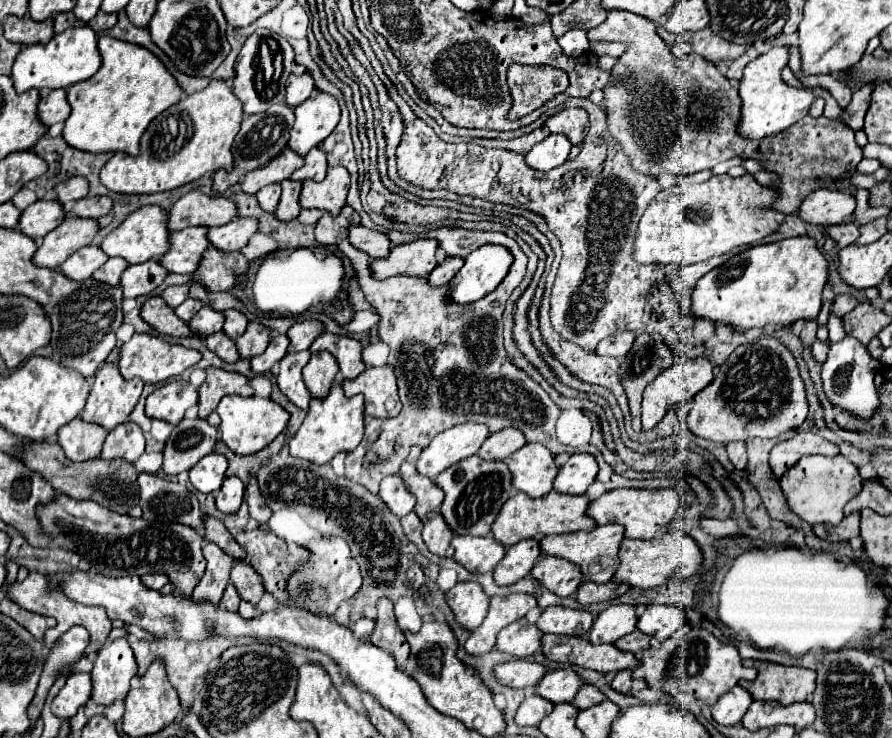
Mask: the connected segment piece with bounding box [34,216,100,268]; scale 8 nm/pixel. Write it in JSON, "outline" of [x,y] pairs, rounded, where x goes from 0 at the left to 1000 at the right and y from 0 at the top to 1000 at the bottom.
{"outline":[[[74,295],[63,312],[45,325],[43,341],[38,344],[40,360],[65,363],[85,339],[101,333],[112,314],[110,298],[105,295]]]}

